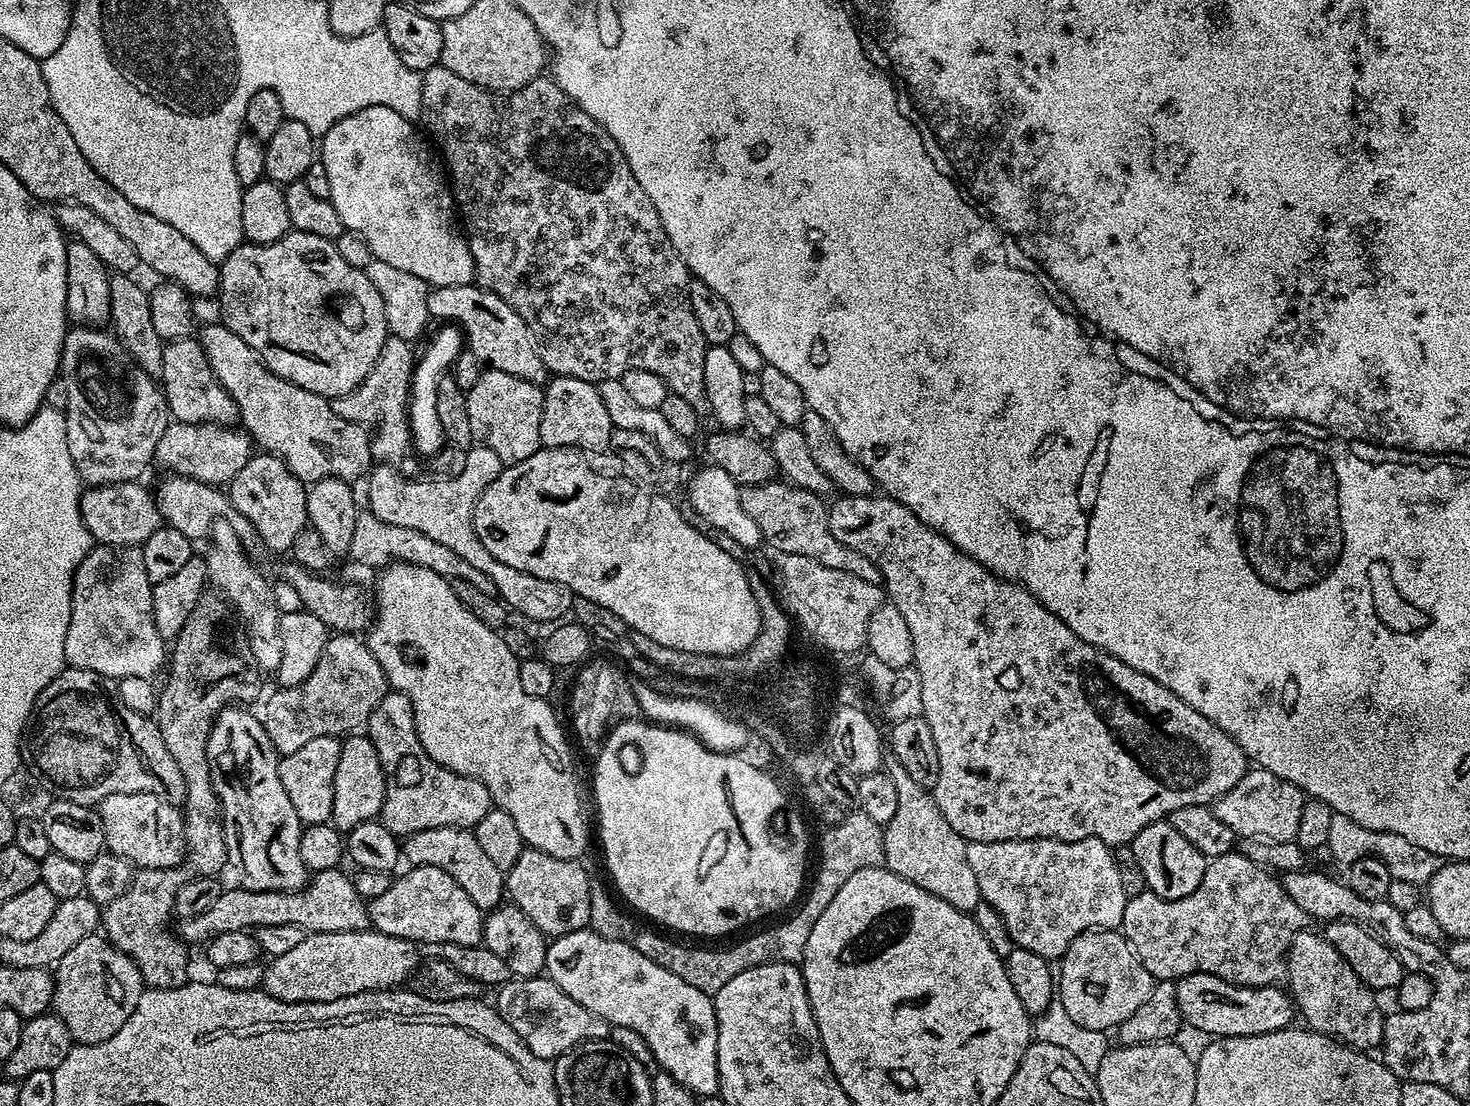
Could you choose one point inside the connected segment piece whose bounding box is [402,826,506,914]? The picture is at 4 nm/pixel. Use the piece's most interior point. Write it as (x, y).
(456, 850)

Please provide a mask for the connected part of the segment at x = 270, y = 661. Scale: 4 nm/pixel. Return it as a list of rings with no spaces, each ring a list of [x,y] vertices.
[[[221,518],[212,523],[210,541],[212,549],[206,552],[208,578],[213,588],[232,605],[243,629],[248,634],[250,650],[254,650],[254,662],[261,673],[275,673],[282,662],[282,634],[280,633],[281,613],[276,608],[272,584],[252,565],[250,557],[244,553],[244,544],[231,524],[231,519]]]

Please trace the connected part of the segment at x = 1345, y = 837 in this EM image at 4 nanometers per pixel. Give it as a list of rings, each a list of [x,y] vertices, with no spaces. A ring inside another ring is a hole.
[[[1333,815],[1330,822],[1326,852],[1329,852],[1341,866],[1358,862],[1358,858],[1376,856],[1386,866],[1386,870],[1390,870],[1393,880],[1410,882],[1419,886],[1427,885],[1429,878],[1440,869],[1442,863],[1441,857],[1430,854],[1430,850],[1422,850],[1422,846],[1414,846],[1414,842],[1402,838],[1402,834],[1366,830],[1366,826],[1358,826],[1358,822],[1337,815]]]

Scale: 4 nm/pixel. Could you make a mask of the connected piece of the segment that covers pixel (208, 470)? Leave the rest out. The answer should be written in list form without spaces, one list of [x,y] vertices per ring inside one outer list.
[[[169,423],[168,429],[158,438],[155,467],[165,468],[165,473],[185,476],[203,484],[231,485],[232,480],[254,455],[252,437],[243,430],[223,424]]]

